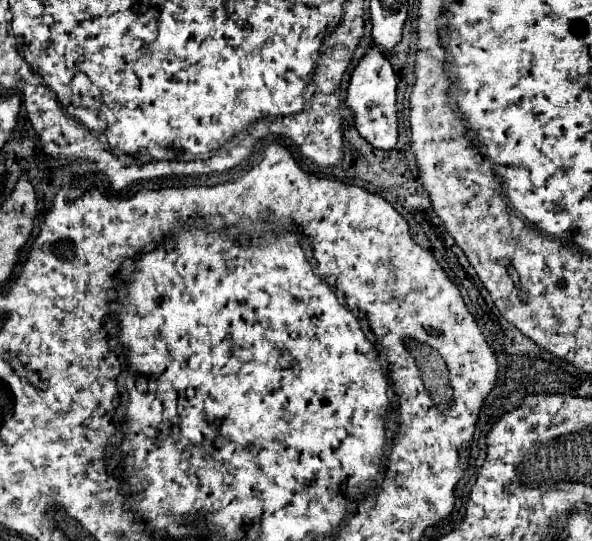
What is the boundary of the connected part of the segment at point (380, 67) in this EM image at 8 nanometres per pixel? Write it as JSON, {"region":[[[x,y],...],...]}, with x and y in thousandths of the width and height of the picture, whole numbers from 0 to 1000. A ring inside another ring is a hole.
{"region":[[[628,85],[625,96],[608,111],[595,133],[584,192],[601,214],[601,237],[618,262],[642,277],[662,277],[672,262],[672,200],[669,200],[669,137],[659,115],[645,104],[639,85]]]}

